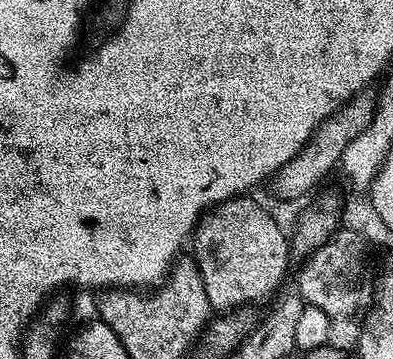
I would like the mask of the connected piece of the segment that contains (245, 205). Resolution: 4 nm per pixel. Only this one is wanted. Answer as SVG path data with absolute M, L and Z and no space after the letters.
M237 196L210 208L191 237L191 256L203 278L210 309L221 314L257 306L284 282L289 268L290 237L263 205L249 199L253 198Z

